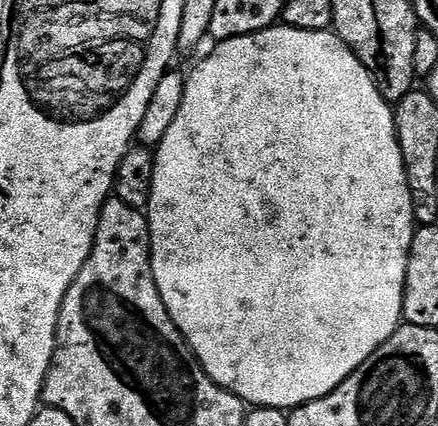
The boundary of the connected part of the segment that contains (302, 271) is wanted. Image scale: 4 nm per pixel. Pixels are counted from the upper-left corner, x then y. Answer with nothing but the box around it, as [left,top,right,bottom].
[147,26,415,410]

